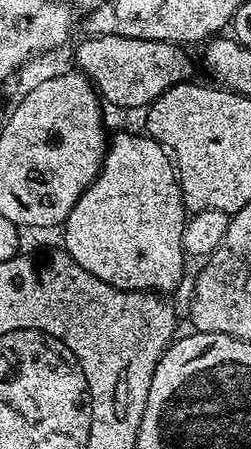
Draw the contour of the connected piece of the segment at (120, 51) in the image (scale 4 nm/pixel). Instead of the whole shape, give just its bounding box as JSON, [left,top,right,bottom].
[76,35,193,110]

